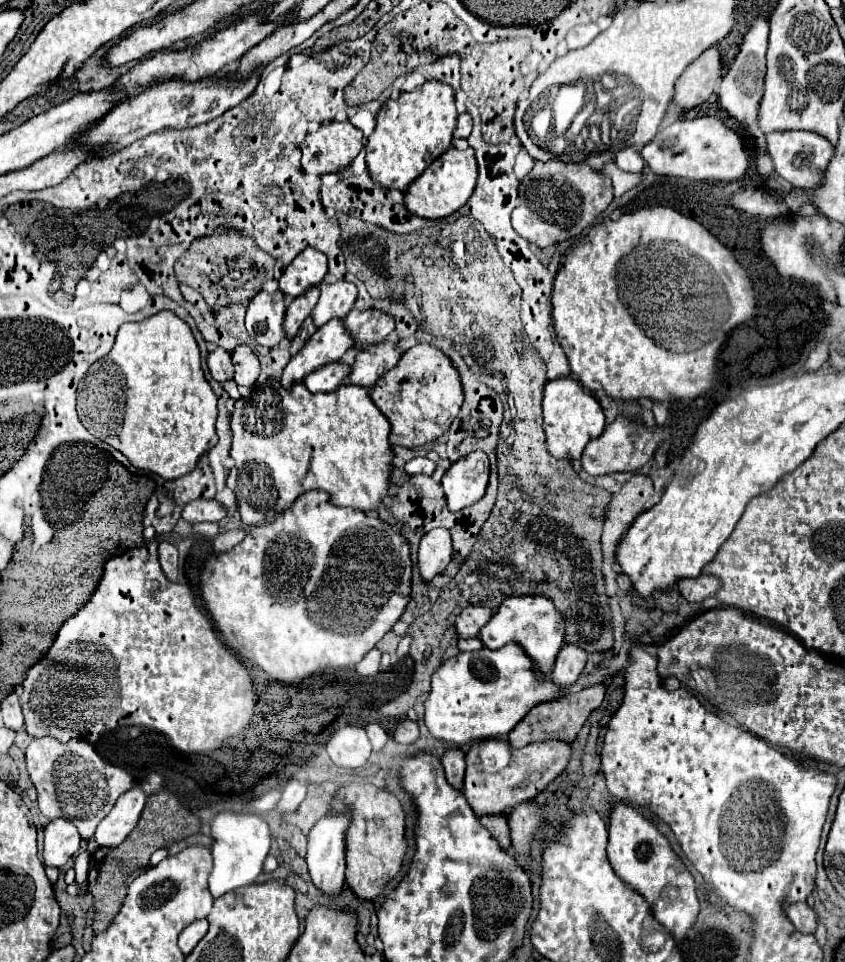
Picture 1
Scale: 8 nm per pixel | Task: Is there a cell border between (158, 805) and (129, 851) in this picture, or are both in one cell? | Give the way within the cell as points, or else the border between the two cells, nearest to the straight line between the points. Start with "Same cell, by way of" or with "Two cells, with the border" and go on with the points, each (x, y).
Same cell, by way of (156, 836)

